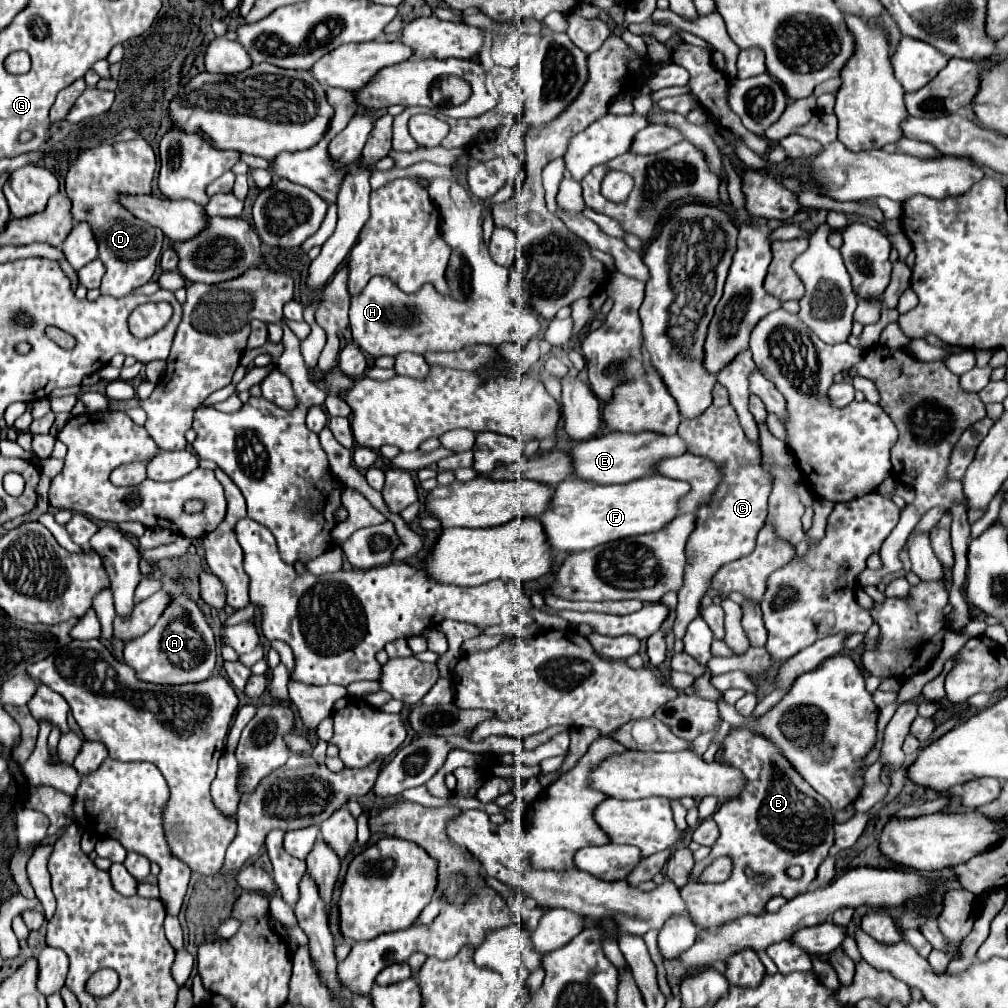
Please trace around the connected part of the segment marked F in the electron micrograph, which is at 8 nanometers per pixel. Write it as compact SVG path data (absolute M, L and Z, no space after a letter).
M662 474L638 478L628 484L594 484L572 478L556 486L550 508L538 518L554 550L580 552L612 540L662 530L672 518L676 518L678 502L688 490L688 482Z

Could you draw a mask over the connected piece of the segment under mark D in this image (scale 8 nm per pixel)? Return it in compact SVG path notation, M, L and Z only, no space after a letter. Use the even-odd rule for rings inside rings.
M130 140L118 144L92 146L76 156L66 174L66 196L72 200L74 220L88 222L98 242L98 258L106 266L100 292L122 298L134 288L151 280L164 246L160 228L136 218L126 210L118 198L120 194L138 196L152 192L152 178L156 170L156 156L146 140Z

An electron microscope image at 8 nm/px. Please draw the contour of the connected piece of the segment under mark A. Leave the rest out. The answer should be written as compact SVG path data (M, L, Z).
M174 580L174 588L170 588L172 602L166 606L164 614L158 618L156 626L152 626L144 636L128 640L124 646L124 662L136 670L140 680L154 684L186 684L206 680L216 662L216 644L212 628L208 626L204 612L190 598L188 590Z

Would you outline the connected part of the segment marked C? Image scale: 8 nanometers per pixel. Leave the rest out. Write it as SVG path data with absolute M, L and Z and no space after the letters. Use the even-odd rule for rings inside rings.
M710 406L702 416L692 420L682 420L678 434L688 444L688 450L696 456L706 456L714 460L722 472L724 480L718 486L712 502L702 506L696 516L696 528L688 540L690 564L684 572L684 586L678 592L674 636L682 638L688 624L698 616L698 606L716 570L732 560L738 560L754 550L756 534L768 516L768 496L772 490L772 476L760 466L760 450L756 444L748 442L744 430L736 418L732 406Z

